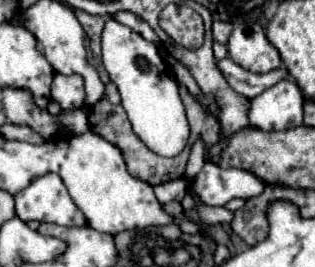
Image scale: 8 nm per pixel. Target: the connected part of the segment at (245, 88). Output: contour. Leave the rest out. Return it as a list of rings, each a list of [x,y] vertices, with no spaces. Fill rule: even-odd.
[[[230,58],[218,60],[218,68],[224,74],[226,82],[232,86],[232,90],[236,90],[238,94],[242,94],[246,98],[254,98],[254,96],[262,94],[266,88],[278,84],[280,80],[284,80],[288,76],[288,70],[284,66],[272,70],[272,72],[266,72],[266,74],[254,74],[254,72],[240,68]]]

